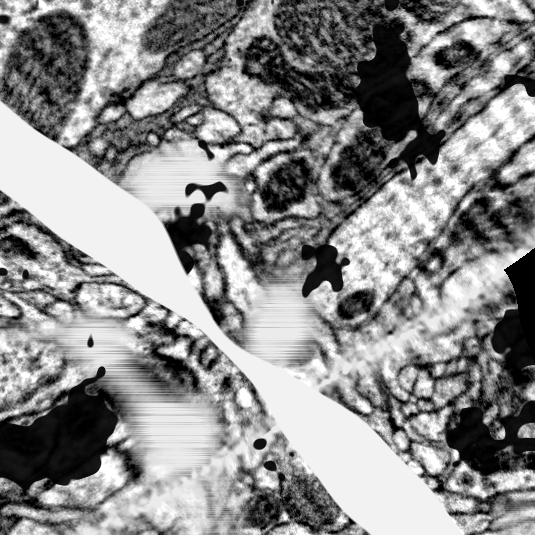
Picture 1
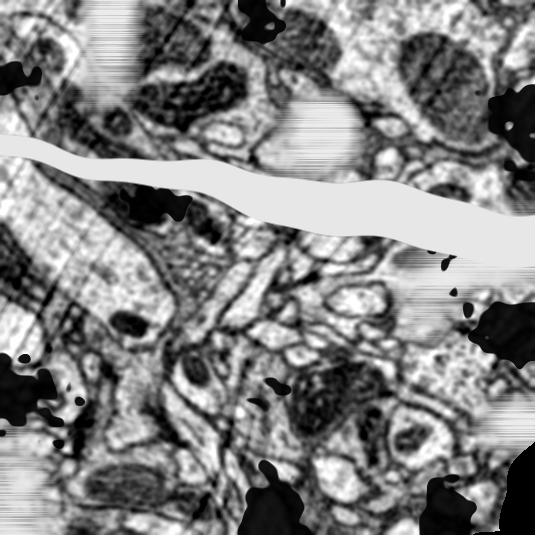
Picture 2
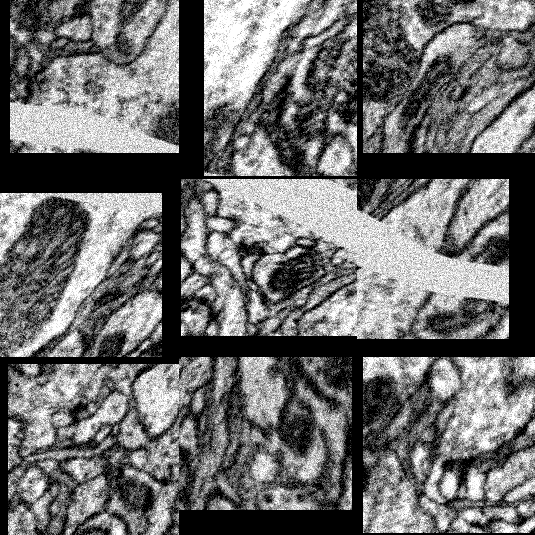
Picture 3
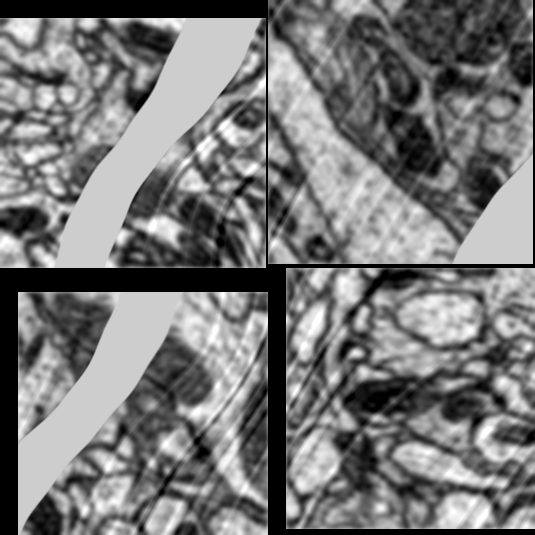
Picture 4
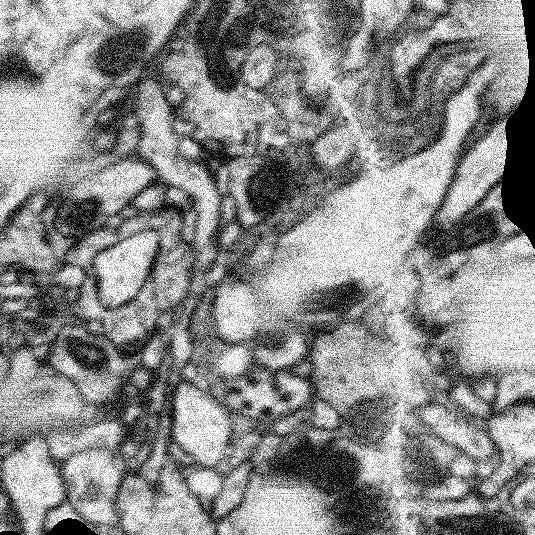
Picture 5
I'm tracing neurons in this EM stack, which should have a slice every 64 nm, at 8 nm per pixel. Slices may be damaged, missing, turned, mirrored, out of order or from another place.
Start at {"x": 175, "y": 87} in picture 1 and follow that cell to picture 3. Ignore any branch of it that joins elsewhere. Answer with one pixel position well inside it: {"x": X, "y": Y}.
{"x": 143, "y": 243}

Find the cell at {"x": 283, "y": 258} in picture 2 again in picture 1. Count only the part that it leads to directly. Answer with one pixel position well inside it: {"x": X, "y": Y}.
{"x": 241, "y": 289}

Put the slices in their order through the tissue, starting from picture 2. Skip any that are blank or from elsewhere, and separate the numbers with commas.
2, 1, 4, 3, 5

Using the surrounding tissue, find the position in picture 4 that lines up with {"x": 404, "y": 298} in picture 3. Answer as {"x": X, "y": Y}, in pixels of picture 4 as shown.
{"x": 350, "y": 227}

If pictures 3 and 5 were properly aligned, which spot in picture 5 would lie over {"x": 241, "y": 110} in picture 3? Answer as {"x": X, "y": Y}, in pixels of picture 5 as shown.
{"x": 181, "y": 20}

